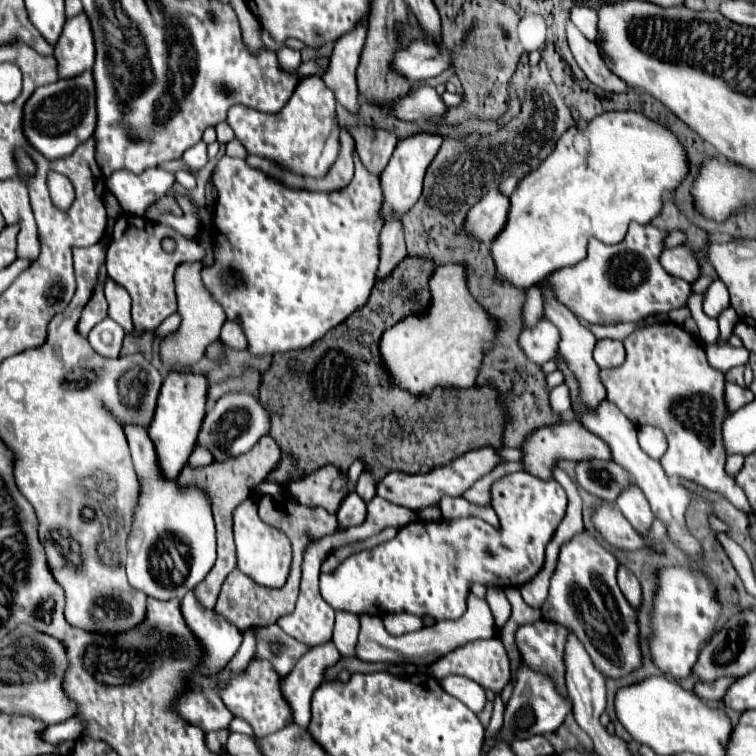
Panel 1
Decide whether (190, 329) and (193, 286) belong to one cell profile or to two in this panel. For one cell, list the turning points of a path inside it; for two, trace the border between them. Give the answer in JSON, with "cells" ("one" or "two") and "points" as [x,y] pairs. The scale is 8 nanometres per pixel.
{"cells":"one","points":[[197,308]]}

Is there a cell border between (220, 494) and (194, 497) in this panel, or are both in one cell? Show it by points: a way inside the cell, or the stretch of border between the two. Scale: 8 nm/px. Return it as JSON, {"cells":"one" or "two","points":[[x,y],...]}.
{"cells":"two","points":[[178,478],[182,485],[198,486],[206,490],[211,499],[211,508],[215,521],[215,536],[217,539],[217,559],[212,570],[206,576]]}

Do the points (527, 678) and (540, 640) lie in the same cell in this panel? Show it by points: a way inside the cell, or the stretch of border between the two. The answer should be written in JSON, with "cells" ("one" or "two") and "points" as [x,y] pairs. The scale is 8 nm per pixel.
{"cells":"two","points":[[521,660],[524,660],[536,671],[550,674],[552,679],[555,679],[557,690],[563,696],[567,696]]}

